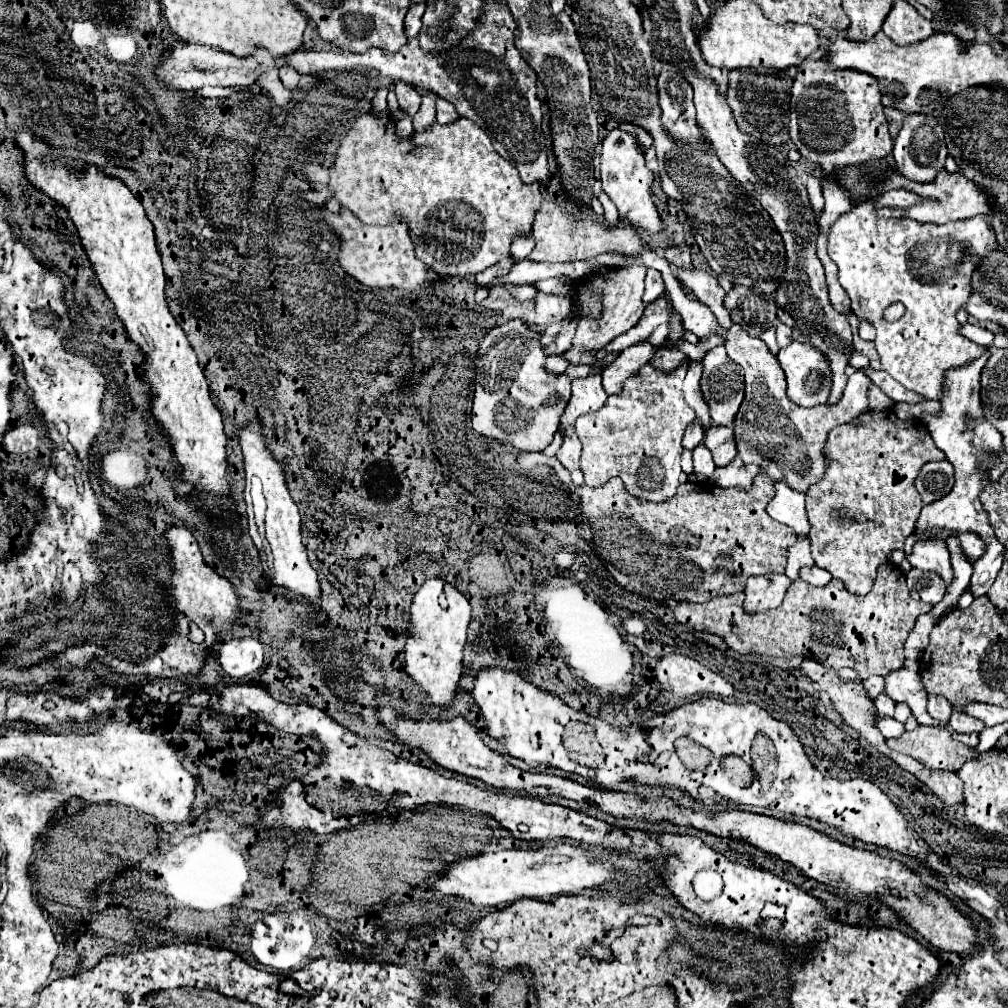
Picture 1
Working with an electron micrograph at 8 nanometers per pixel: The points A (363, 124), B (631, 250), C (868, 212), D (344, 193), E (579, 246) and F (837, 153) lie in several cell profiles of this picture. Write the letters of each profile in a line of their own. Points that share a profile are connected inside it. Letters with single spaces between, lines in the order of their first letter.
A D
B E
C
F

